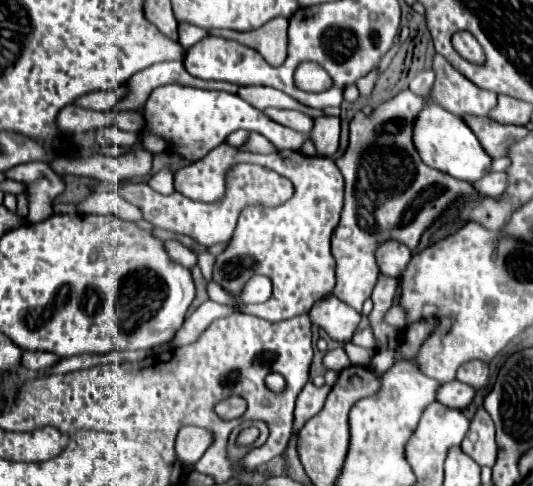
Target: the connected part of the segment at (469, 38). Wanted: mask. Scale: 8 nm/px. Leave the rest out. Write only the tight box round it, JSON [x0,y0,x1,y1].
[452,32,484,64]

